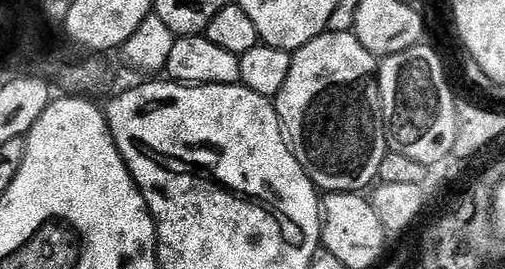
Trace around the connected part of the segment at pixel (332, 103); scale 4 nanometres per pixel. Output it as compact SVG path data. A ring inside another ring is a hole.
M326 30L325 34L315 37L307 45L303 45L298 51L292 52L293 60L291 61L291 73L287 73L287 81L283 85L283 89L275 96L275 106L277 109L277 116L281 119L281 126L289 140L289 145L293 149L294 155L296 155L299 165L303 165L303 169L308 173L310 181L313 182L313 186L320 189L325 193L361 193L366 189L364 187L372 188L374 184L378 182L377 174L379 173L379 165L383 165L383 157L385 152L390 150L391 144L385 134L385 118L381 112L381 94L377 91L377 72L379 70L378 56L372 55L367 49L363 49L361 42L357 40L357 36L352 33L335 33L334 31Z

